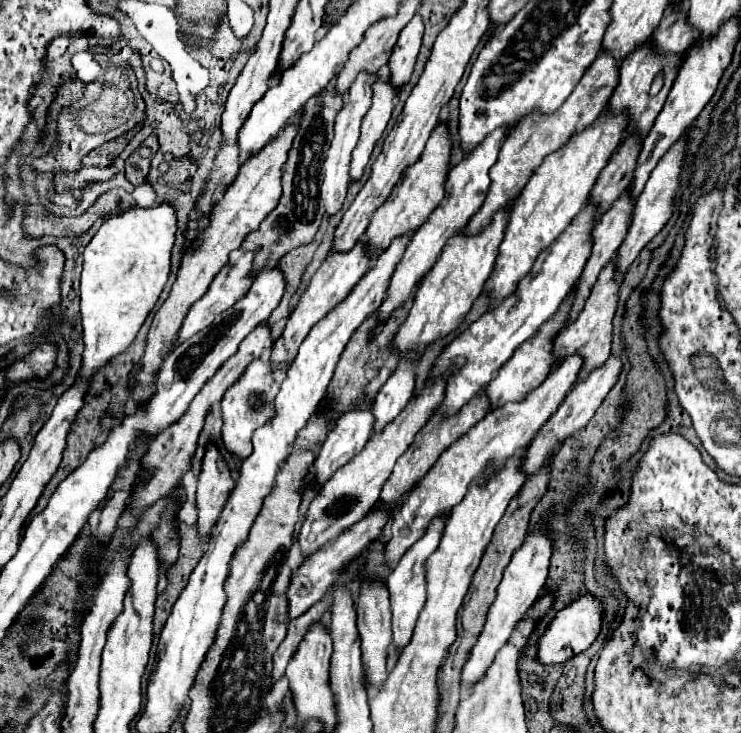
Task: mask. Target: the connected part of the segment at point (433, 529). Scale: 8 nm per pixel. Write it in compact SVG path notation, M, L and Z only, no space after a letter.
M439 514L435 516L423 538L417 540L407 552L405 556L399 560L399 564L395 566L395 570L389 574L387 578L387 588L391 592L391 626L393 626L393 644L403 650L409 642L409 638L413 636L413 628L417 624L417 618L419 618L419 612L421 608L425 606L425 558L429 558L429 554L433 554L439 546L439 540L443 536L443 528L445 528L445 520L447 520L449 514Z

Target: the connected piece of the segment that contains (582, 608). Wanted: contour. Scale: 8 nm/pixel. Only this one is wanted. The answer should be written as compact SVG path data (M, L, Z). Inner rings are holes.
M585 594L581 598L577 598L575 602L571 602L569 606L565 606L563 610L557 612L555 620L551 622L551 626L547 628L545 636L539 640L539 648L537 648L537 656L543 664L563 664L569 658L581 654L583 650L587 650L603 624L603 604L597 596L593 594Z

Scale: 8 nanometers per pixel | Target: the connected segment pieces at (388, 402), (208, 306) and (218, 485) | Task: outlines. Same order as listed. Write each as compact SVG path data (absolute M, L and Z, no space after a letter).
M401 358L397 364L397 370L389 376L385 386L379 390L373 404L375 432L383 430L411 400L413 388L415 388L415 362L417 360L411 362L407 358Z
M237 248L237 250L233 250L233 252L229 254L229 264L213 278L213 282L211 282L207 294L191 306L191 310L189 310L185 322L183 322L183 328L181 328L181 332L179 332L179 338L177 338L177 342L175 342L175 346L181 344L181 342L185 342L187 338L191 338L193 334L197 334L197 332L203 330L205 326L209 326L221 312L225 312L227 308L231 308L231 306L249 290L249 284L251 284L253 278L255 278L253 258L255 258L255 252L243 250L243 248Z
M215 444L207 446L207 454L203 458L203 470L199 476L197 486L197 508L199 508L199 522L197 532L201 540L207 540L213 526L219 520L219 514L233 490L235 482L231 478L229 466L221 458Z

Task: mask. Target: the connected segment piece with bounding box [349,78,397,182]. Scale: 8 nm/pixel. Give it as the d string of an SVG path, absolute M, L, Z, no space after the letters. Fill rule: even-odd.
M379 78L373 84L373 104L363 118L361 138L359 138L359 144L355 146L353 158L351 158L351 170L349 170L351 182L359 180L363 176L363 170L371 158L375 142L381 138L381 134L391 118L395 96L397 96L397 90L389 84L389 80Z

